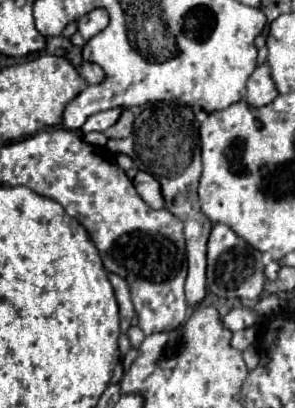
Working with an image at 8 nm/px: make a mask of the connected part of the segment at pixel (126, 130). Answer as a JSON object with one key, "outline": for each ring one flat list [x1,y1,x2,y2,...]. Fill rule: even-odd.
{"outline":[[123,109,117,123,113,127,109,127,105,131,105,135,115,137,115,139,123,139,123,137,129,137,131,131,133,131,133,113,129,109]]}

